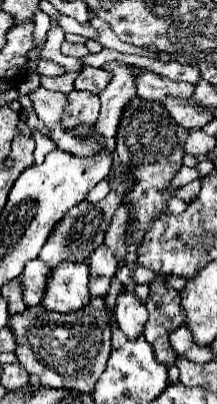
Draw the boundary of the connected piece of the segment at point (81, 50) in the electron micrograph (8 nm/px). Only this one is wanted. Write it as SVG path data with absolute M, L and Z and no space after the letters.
M66 40L61 45L61 52L66 56L72 56L78 59L81 59L89 53L85 44L74 44Z

